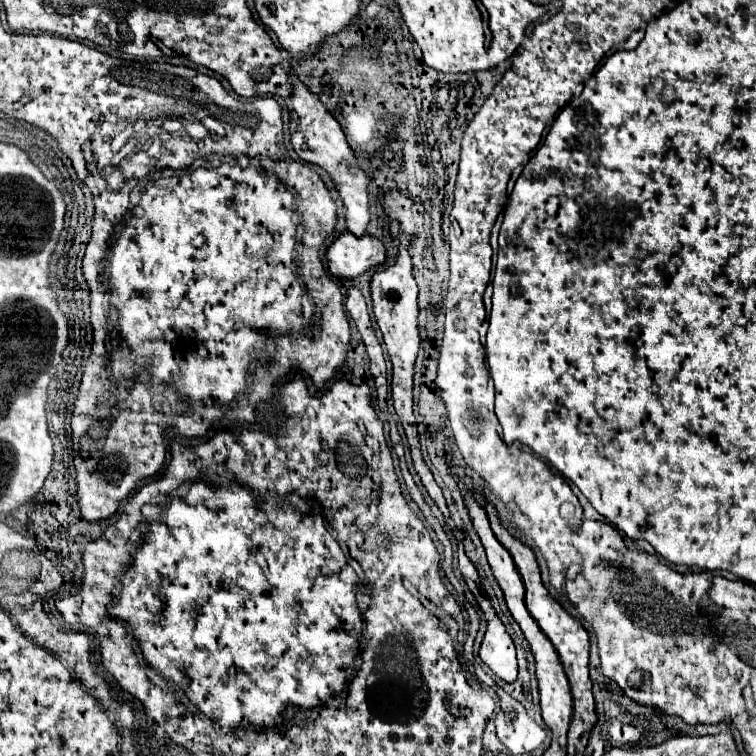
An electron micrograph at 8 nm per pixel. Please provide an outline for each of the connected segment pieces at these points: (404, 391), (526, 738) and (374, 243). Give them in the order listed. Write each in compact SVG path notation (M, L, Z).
M400 232L398 238L400 238L400 246L398 246L398 256L396 256L394 266L388 266L388 268L376 272L372 276L372 280L370 280L370 294L372 294L374 316L376 316L378 328L382 332L384 344L388 348L390 360L392 360L392 398L394 398L394 408L396 408L396 414L400 416L402 426L404 426L404 432L406 438L408 438L416 472L420 474L422 484L426 486L430 498L444 512L446 524L450 526L452 531L458 531L450 516L450 512L448 512L448 508L446 508L446 500L442 490L440 490L440 486L436 484L432 472L428 470L426 462L422 460L416 420L414 420L414 412L412 412L412 374L414 374L414 360L416 360L416 354L418 354L418 348L420 348L420 338L418 338L418 302L416 302L418 288L416 288L416 282L414 282L414 276L412 276L412 260L410 260L410 252L408 252L408 246L410 246L412 238L406 232Z
M498 690L500 696L500 710L496 714L496 732L500 742L512 754L526 754L536 750L544 738L546 730L528 716L526 708L514 700L504 690Z
M342 232L326 250L328 270L340 278L356 278L364 270L378 266L386 260L384 246L378 238L370 234L354 236L350 232Z

